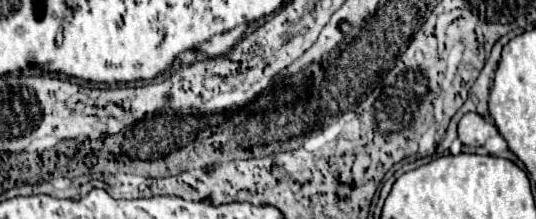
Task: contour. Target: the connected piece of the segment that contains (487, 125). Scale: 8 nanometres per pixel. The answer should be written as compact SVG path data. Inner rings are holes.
M476 112L464 114L462 120L458 122L458 138L466 146L482 146L496 132L498 130L496 130L494 122L490 122L488 118L484 118Z

